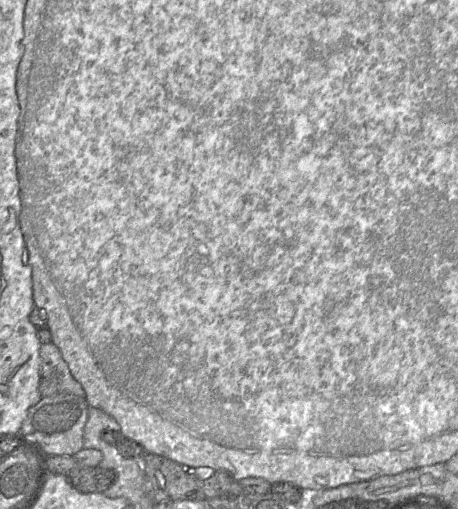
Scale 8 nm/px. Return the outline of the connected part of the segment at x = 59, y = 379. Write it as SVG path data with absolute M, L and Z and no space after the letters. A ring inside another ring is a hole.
M52 342L41 344L41 380L39 391L42 397L65 393L85 398L82 385L74 379L59 348Z

